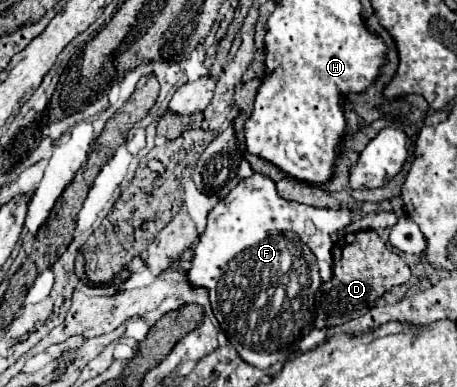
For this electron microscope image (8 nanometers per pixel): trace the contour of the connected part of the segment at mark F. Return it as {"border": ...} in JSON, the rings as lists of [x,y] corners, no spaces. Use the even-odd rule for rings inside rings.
{"border":[[[253,174],[251,178],[241,180],[211,212],[205,224],[205,230],[199,234],[193,244],[193,258],[187,270],[187,282],[191,288],[205,288],[213,314],[229,338],[231,346],[245,358],[249,364],[259,368],[269,368],[285,356],[297,352],[297,342],[311,332],[315,320],[315,288],[333,276],[333,242],[331,234],[349,226],[351,212],[347,208],[311,208],[299,202],[283,200],[277,194],[275,182],[263,174]]]}

